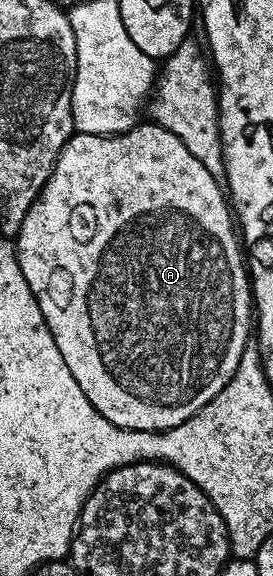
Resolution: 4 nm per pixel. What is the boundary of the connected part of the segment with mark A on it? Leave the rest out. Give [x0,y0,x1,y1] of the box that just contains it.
[16,122,252,432]

